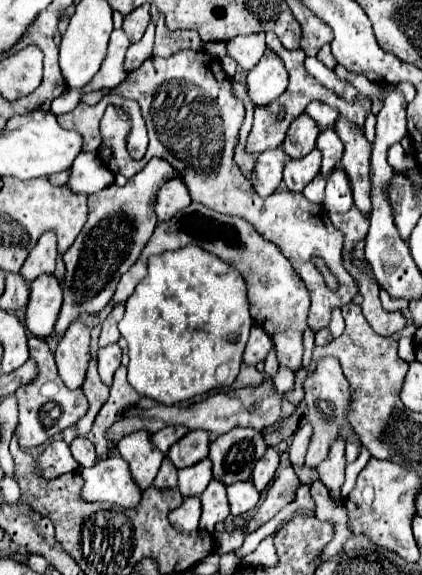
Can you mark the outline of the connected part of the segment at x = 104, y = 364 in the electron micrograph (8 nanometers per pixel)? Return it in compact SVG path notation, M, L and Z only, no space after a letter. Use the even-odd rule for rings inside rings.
M110 344L98 350L98 372L104 384L112 384L112 376L118 370L122 360L122 350L118 344Z

